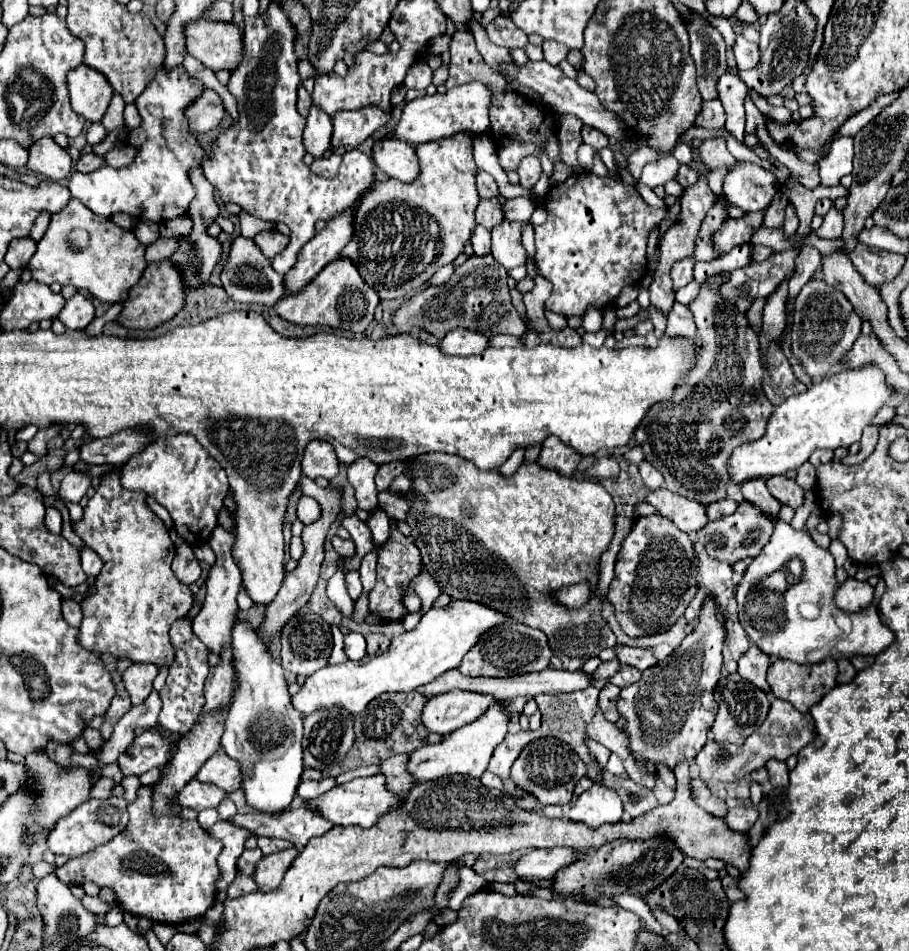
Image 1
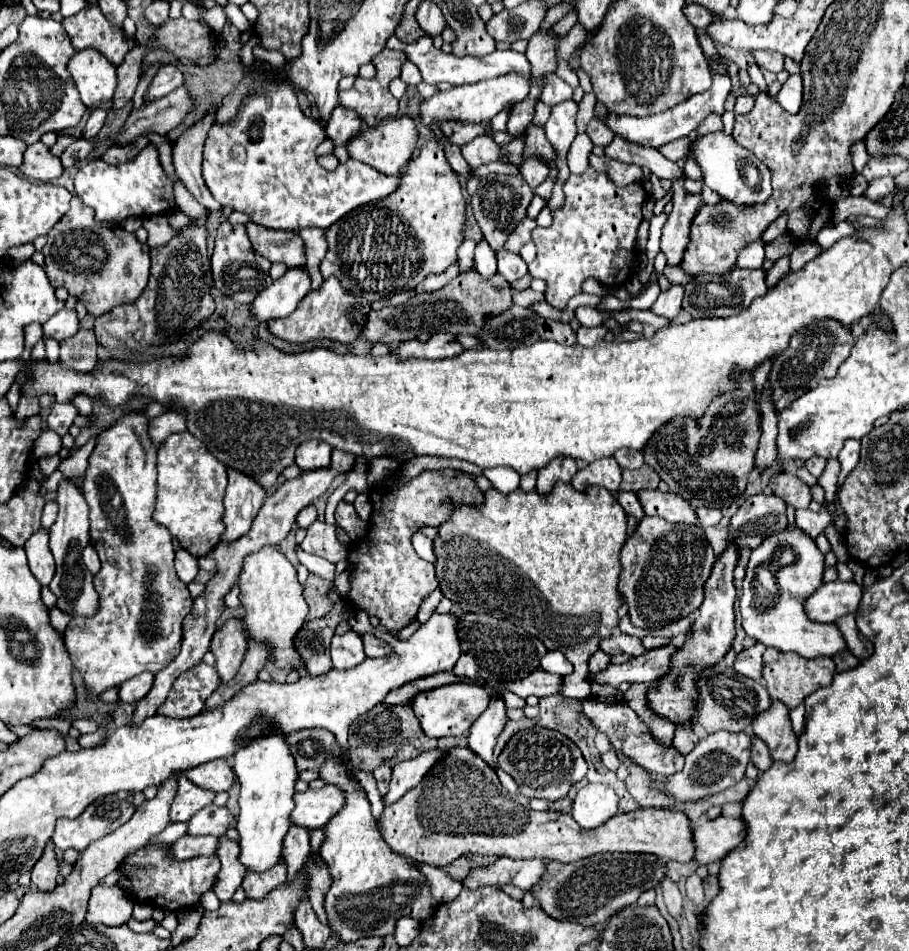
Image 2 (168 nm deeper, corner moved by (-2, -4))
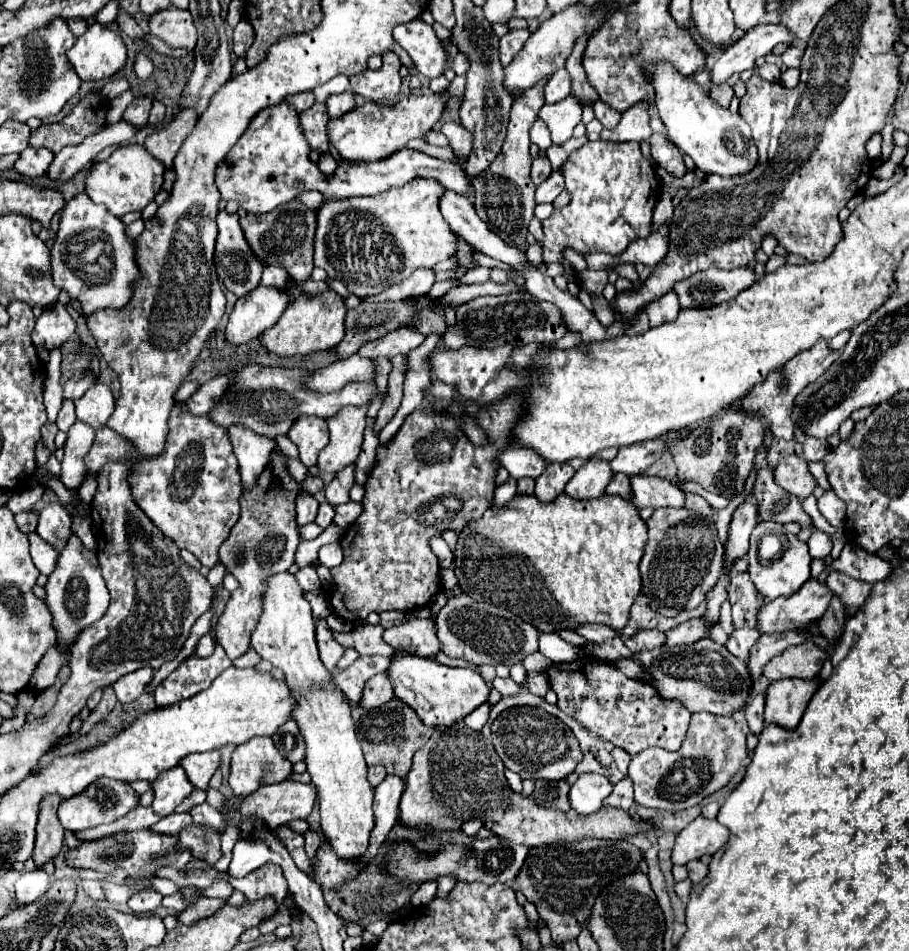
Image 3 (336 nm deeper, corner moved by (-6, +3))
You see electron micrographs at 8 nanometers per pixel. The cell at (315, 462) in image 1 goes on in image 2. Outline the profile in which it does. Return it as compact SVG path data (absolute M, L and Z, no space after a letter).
M312 438L302 442L296 450L296 464L302 470L318 470L330 466L330 454L332 446L328 442L322 442L320 438Z

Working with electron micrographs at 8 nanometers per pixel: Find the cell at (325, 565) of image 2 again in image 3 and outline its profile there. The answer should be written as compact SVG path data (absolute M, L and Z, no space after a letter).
M330 543L330 545L320 547L318 559L320 559L320 563L322 563L324 567L328 567L328 569L338 567L338 565L342 563L342 559L344 559L344 557L342 557L342 547L340 547L340 543Z

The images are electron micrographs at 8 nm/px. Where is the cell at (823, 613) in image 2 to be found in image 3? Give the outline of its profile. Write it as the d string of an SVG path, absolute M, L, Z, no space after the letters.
M808 579L800 591L786 599L766 603L758 613L758 629L764 633L792 631L824 617L834 593L818 579Z

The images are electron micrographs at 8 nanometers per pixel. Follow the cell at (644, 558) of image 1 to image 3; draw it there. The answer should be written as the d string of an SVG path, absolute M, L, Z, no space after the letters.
M668 507L656 509L652 517L646 521L646 525L648 525L648 541L644 547L644 557L640 561L640 573L642 573L642 593L650 599L648 607L666 617L674 617L684 609L688 611L696 609L722 575L724 547L716 535L716 525L712 521L706 521L694 511L668 509Z

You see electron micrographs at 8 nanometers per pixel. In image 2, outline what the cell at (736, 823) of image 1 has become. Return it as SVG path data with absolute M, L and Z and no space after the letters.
M718 816L714 820L698 824L694 828L694 862L720 862L722 856L726 856L744 840L744 832L746 828L740 818Z

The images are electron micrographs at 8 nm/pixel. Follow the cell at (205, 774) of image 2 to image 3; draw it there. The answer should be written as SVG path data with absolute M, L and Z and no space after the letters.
M208 751L202 755L188 755L182 759L182 767L196 789L208 789L212 775L220 769L220 753Z

